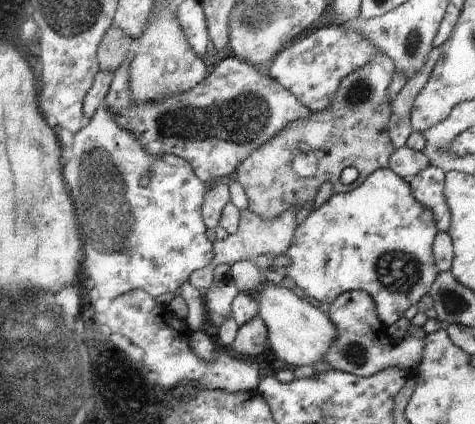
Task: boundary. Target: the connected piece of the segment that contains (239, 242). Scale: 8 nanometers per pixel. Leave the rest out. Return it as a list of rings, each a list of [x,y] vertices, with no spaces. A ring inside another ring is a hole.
[[[290,207],[281,216],[274,218],[272,221],[264,221],[249,209],[240,211],[240,221],[236,233],[229,235],[226,239],[217,239],[212,245],[214,248],[213,265],[218,264],[235,264],[237,261],[245,259],[254,260],[259,255],[266,254],[272,257],[279,254],[286,254],[290,244],[294,240],[294,234],[298,227],[297,212],[301,209]]]

